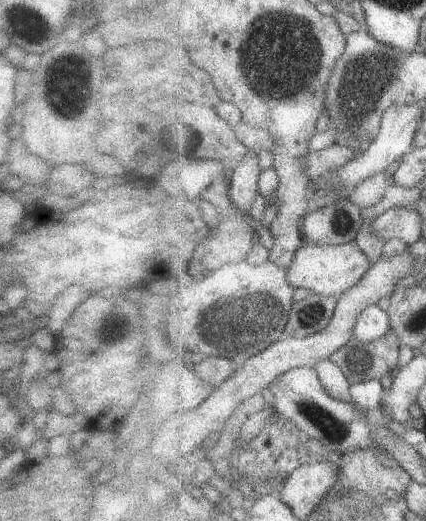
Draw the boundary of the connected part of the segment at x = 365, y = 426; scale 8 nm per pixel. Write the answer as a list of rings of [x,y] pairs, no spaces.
[[[313,366],[296,367],[284,372],[272,384],[272,392],[276,394],[276,410],[282,416],[296,422],[304,432],[320,440],[330,450],[340,452],[342,457],[366,448],[376,448],[380,452],[386,451],[386,448],[380,444],[380,440],[376,438],[374,424],[368,420],[365,412],[360,412],[353,402],[338,400],[332,394],[328,394],[322,379],[318,376],[318,370]]]

